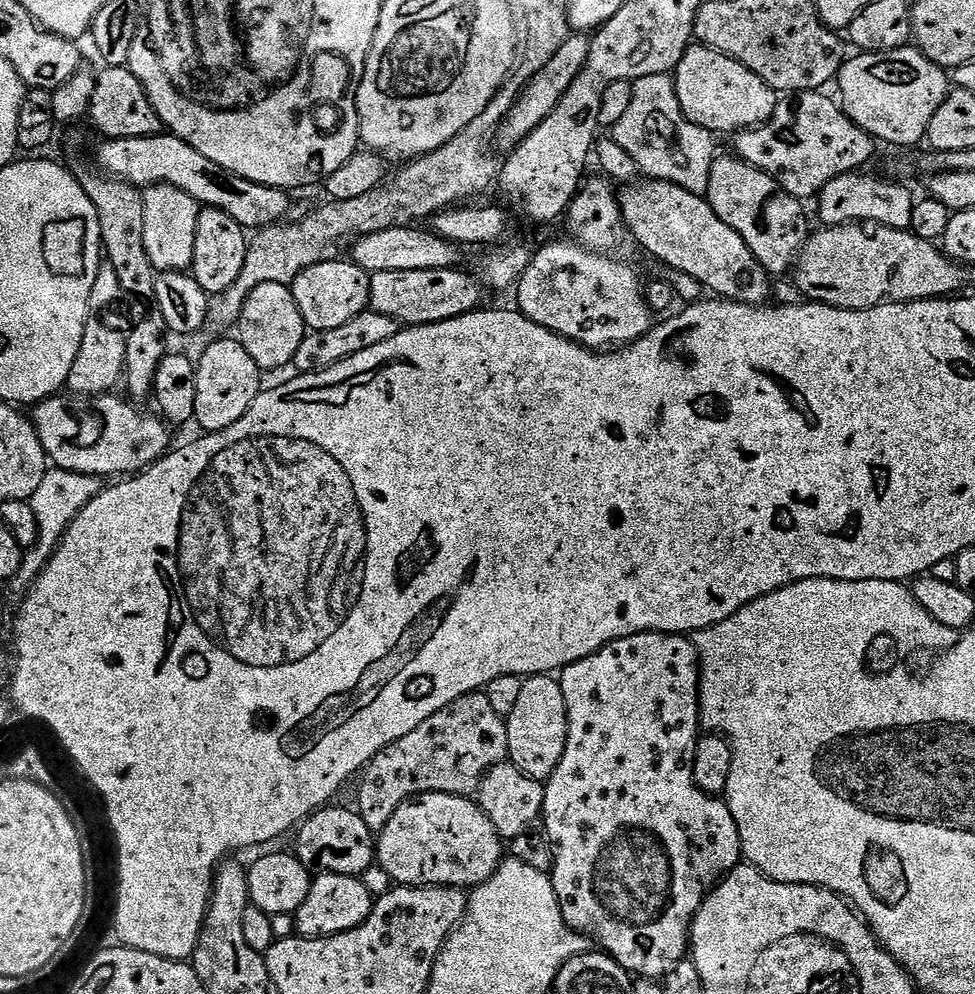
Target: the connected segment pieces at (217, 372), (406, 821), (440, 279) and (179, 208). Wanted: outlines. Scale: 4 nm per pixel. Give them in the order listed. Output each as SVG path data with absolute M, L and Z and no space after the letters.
M218 338L211 344L196 362L196 402L194 420L200 424L201 431L221 432L234 422L238 422L253 400L262 390L260 376L262 370L237 339Z
M431 792L402 805L378 834L376 859L397 885L409 888L439 886L471 890L488 881L498 869L506 848L475 799Z
M459 267L431 268L430 270L390 270L371 273L369 309L378 314L390 314L401 325L433 324L453 320L477 311L482 284L475 275L459 272Z
M155 184L143 189L142 198L142 239L146 241L146 254L150 254L150 262L161 272L188 272L194 258L194 236L198 234L198 218L201 205L186 190L178 190L178 186Z

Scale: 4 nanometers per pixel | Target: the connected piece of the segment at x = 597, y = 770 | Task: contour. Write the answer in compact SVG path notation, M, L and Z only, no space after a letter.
M643 632L634 634L630 638L618 638L612 640L601 652L590 654L578 662L574 662L569 668L563 669L559 673L558 679L562 686L562 694L566 698L566 710L568 711L568 737L566 738L566 750L562 754L562 762L554 770L554 774L549 776L544 784L544 810L542 813L542 823L548 830L548 837L552 839L552 885L558 894L558 902L562 906L562 918L568 923L569 928L583 934L585 937L597 940L599 947L603 949L612 959L617 960L621 966L636 978L663 978L667 972L674 970L686 959L690 952L690 937L692 934L692 918L700 913L700 907L704 904L704 897L709 891L716 887L718 881L725 874L732 871L737 864L741 863L742 853L740 851L740 835L738 826L734 822L734 814L728 809L727 803L723 799L715 796L707 796L694 782L694 754L696 753L696 744L702 735L700 727L700 656L696 653L696 645L687 635L677 634L675 632Z

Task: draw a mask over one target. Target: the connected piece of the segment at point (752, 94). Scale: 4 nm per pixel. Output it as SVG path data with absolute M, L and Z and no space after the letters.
M689 48L675 70L674 79L678 102L686 118L713 134L739 134L762 125L772 117L778 103L778 93L762 82L754 70L746 70L742 62L723 56L712 48Z

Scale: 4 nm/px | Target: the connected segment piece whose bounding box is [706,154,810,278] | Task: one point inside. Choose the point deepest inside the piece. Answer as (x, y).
(771, 221)

